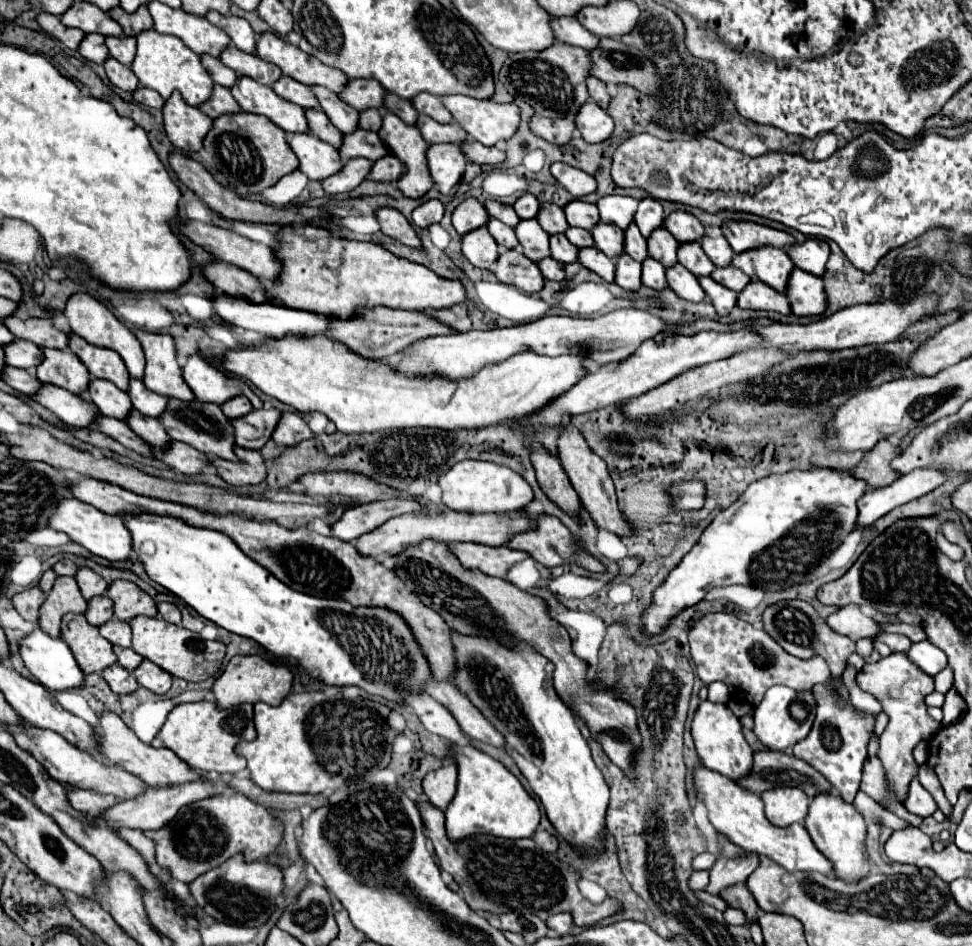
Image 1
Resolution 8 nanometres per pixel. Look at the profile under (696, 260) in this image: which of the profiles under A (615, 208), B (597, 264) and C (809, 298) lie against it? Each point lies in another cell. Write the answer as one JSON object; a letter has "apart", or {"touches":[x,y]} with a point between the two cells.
{"A":"apart","B":"apart","C":"apart"}

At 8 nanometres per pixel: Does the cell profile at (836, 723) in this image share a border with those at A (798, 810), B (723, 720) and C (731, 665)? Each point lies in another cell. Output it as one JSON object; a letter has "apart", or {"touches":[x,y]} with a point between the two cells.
{"A":"apart","B":"apart","C":{"touches":[819,683]}}

